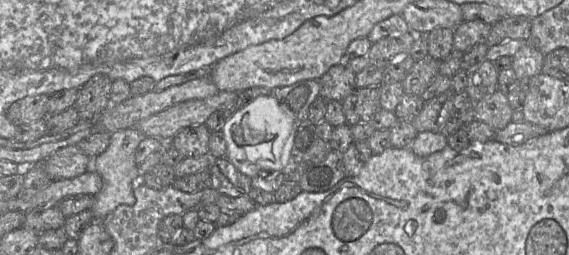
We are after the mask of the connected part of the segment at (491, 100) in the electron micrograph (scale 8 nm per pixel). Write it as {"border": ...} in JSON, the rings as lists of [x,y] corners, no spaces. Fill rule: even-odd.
{"border":[[[499,90],[476,102],[474,110],[476,119],[497,131],[505,128],[512,121],[514,111],[508,102],[507,94]]]}

